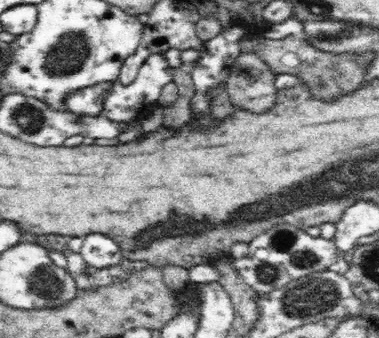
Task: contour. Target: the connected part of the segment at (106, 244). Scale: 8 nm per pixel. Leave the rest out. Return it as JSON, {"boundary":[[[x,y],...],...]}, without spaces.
{"boundary":[[[104,234],[84,236],[80,254],[85,263],[90,265],[90,269],[107,269],[124,261],[118,243]]]}

